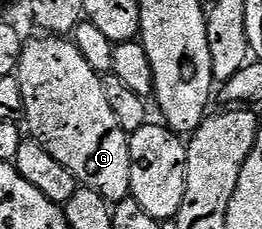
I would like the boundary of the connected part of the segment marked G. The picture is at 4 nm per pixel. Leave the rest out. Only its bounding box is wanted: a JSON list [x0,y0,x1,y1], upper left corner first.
[17,35,131,203]

